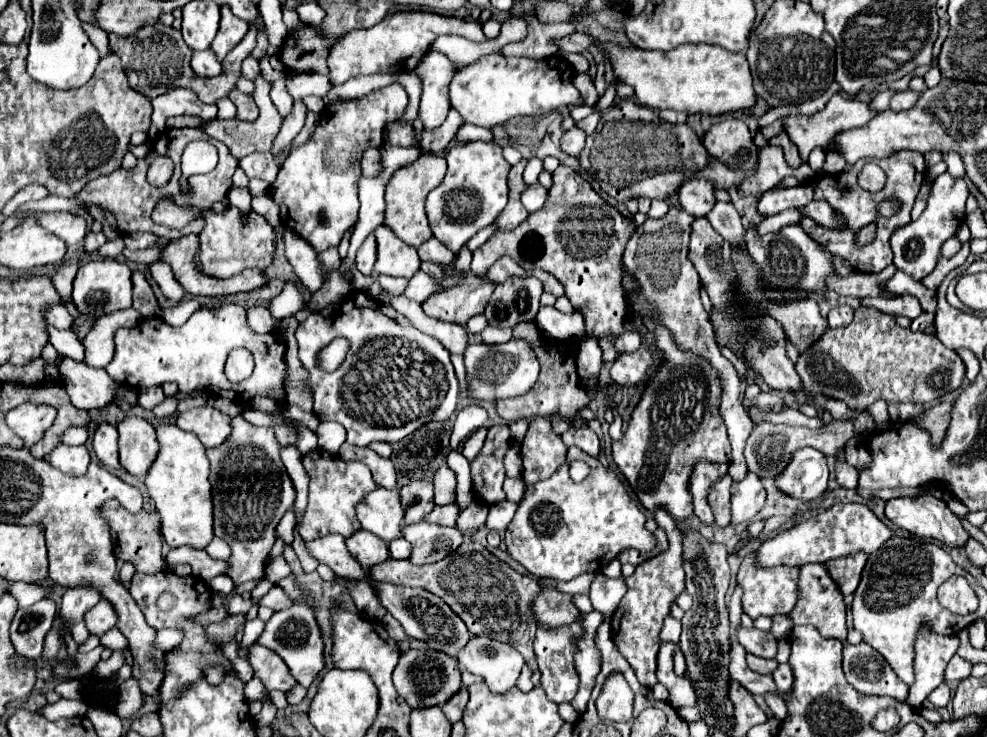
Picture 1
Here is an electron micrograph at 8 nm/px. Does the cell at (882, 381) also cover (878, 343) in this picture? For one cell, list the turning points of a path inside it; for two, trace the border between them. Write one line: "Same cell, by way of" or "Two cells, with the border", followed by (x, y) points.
Same cell, by way of (874, 358)

